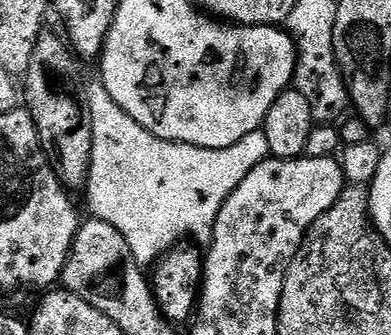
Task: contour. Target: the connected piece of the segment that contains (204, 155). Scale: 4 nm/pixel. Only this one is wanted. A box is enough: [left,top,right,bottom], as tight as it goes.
[84,82,271,265]

